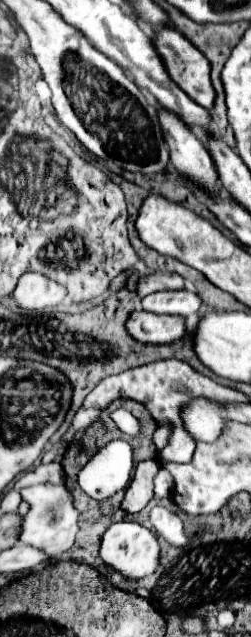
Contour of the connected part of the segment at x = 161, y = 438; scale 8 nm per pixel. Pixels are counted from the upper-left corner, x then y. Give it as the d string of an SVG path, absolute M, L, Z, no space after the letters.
M170 425L158 427L158 429L156 429L156 433L153 435L153 441L159 451L167 444L170 431Z

